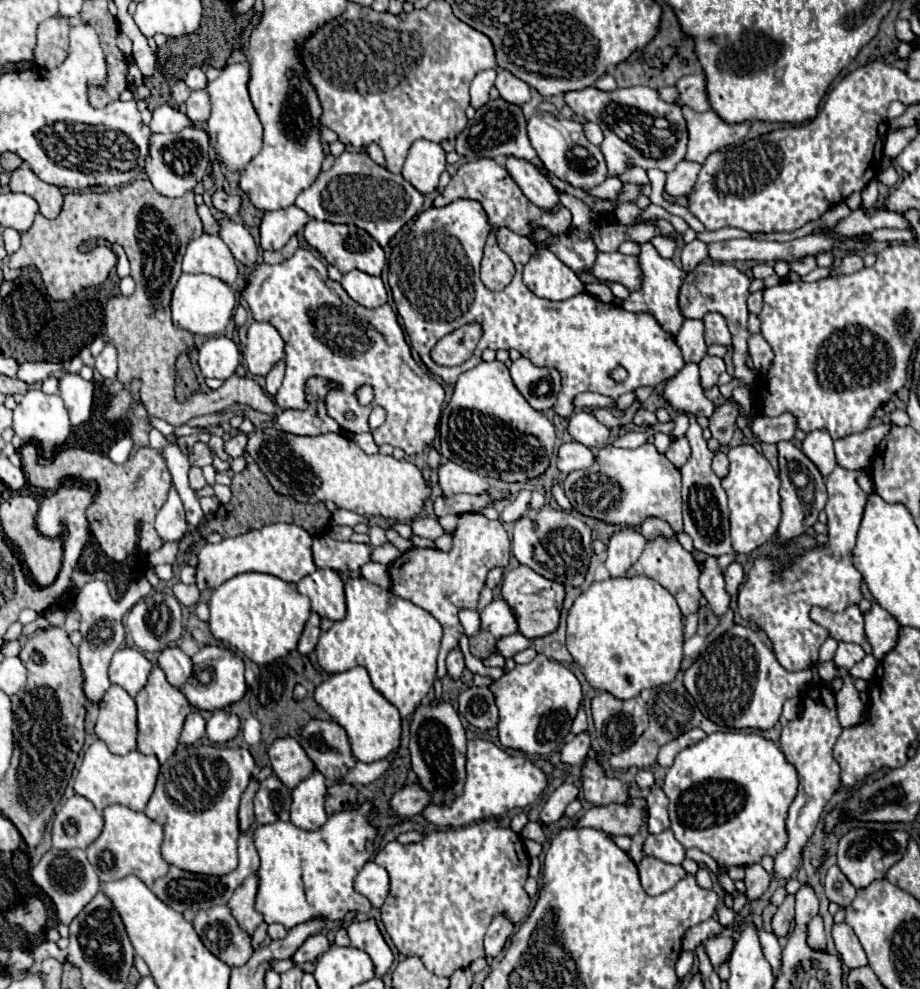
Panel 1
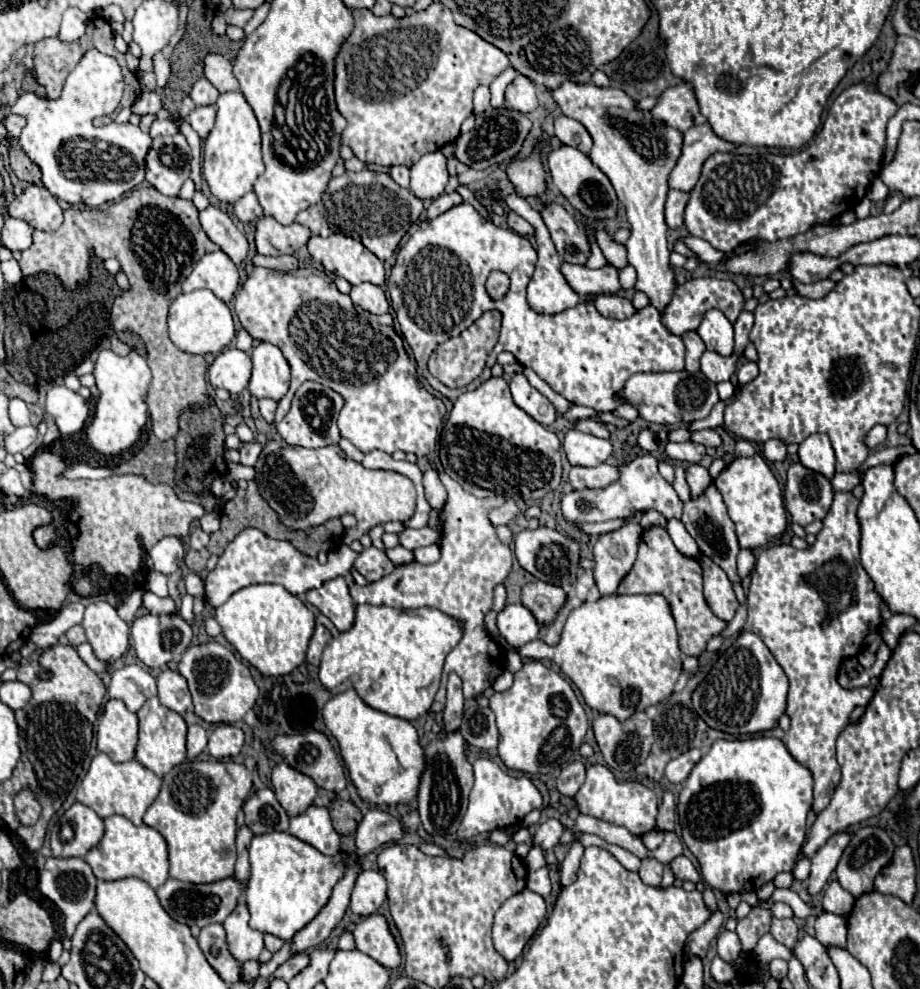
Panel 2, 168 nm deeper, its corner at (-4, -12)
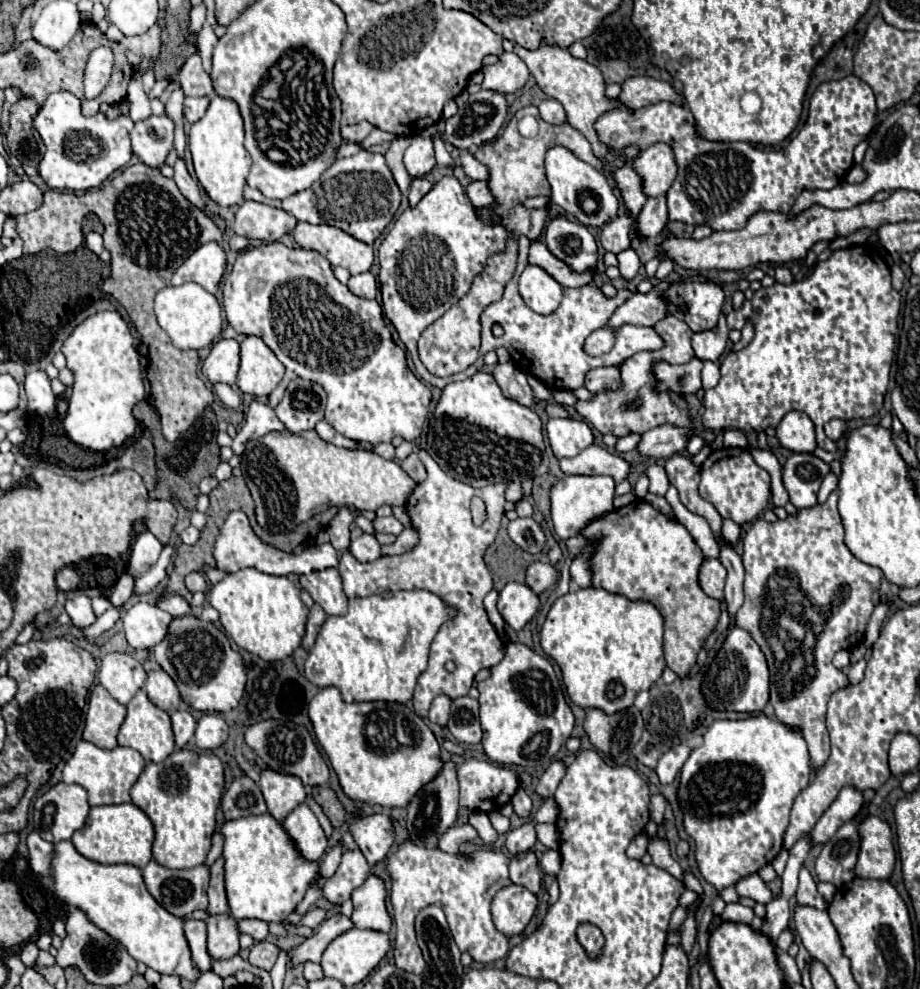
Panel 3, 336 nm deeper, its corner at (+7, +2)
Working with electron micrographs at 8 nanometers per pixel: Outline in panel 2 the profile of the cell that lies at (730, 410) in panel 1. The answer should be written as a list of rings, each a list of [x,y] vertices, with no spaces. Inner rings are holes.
[[[700,430],[700,432],[692,432],[692,442],[700,442],[704,446],[718,448],[722,446],[722,436],[716,430]]]

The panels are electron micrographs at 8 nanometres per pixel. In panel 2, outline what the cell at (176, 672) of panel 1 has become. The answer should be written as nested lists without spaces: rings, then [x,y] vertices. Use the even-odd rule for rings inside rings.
[[[170,668],[162,670],[158,676],[158,698],[166,708],[178,714],[184,714],[186,708],[192,706],[192,698],[184,676],[180,676],[180,672]]]

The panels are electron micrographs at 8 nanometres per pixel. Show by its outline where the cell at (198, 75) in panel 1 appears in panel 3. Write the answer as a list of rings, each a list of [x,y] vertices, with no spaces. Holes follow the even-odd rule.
[[[199,54],[189,56],[179,70],[179,84],[185,96],[213,96],[213,84],[209,74],[201,66]]]

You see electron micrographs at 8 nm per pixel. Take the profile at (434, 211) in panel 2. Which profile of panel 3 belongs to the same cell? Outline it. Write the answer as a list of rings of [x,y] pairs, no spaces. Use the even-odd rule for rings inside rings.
[[[413,178],[411,180],[411,190],[409,190],[409,204],[415,206],[429,190],[431,190],[431,182],[427,178]]]

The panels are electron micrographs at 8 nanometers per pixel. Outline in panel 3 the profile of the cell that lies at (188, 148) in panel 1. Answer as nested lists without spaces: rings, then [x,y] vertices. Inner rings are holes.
[[[149,116],[137,122],[131,130],[131,144],[139,160],[151,168],[161,166],[173,148],[173,128],[173,120],[167,116]]]

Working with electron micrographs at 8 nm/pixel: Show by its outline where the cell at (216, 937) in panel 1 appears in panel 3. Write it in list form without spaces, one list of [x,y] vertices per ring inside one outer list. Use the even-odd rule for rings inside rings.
[[[185,920],[185,938],[189,942],[191,958],[201,972],[211,970],[211,956],[207,952],[207,926],[201,920]]]

